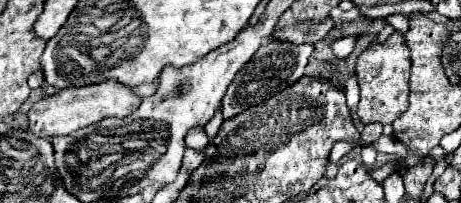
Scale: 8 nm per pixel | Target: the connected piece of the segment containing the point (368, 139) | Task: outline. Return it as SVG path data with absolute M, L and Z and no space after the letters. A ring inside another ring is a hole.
M379 123L365 125L359 144L371 144L371 142L375 142L375 140L381 136L381 130L383 130L383 126Z

